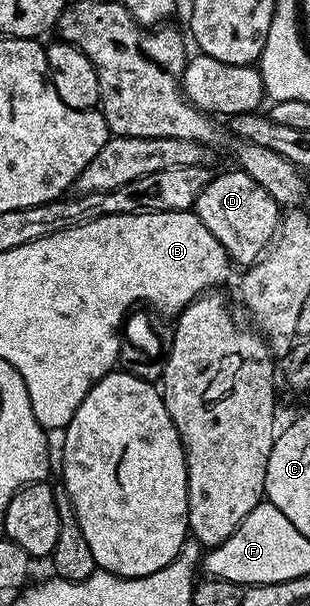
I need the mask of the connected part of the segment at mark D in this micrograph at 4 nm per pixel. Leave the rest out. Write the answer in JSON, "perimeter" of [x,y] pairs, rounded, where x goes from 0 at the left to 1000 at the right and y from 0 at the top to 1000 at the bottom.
{"perimeter":[[[771,277],[752,285],[713,285],[655,312],[632,330],[623,348],[635,353],[668,381],[706,394],[713,406],[735,417],[742,432],[800,441],[819,431],[839,431],[855,413],[868,409],[900,378],[900,342],[887,328],[835,305],[810,289]]]}

